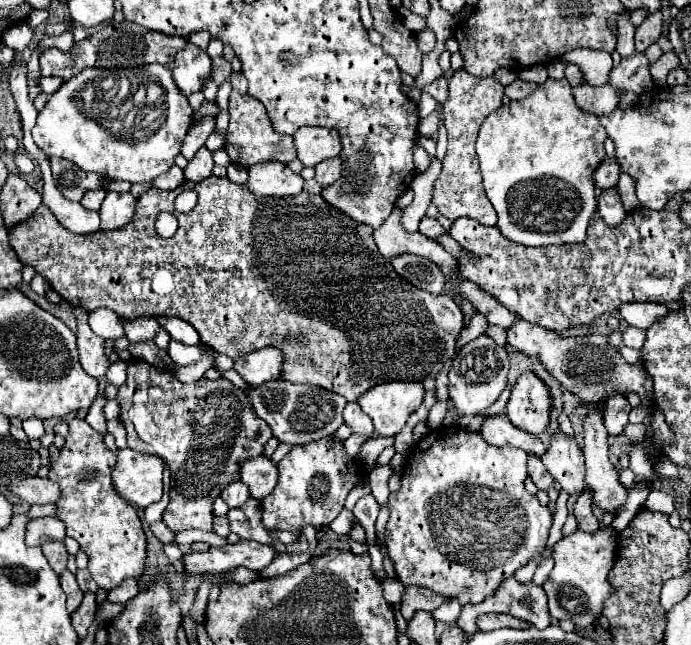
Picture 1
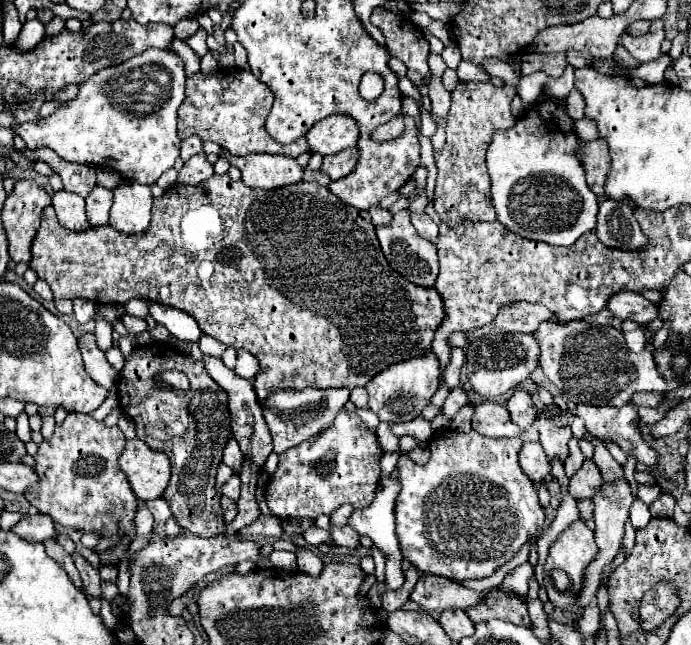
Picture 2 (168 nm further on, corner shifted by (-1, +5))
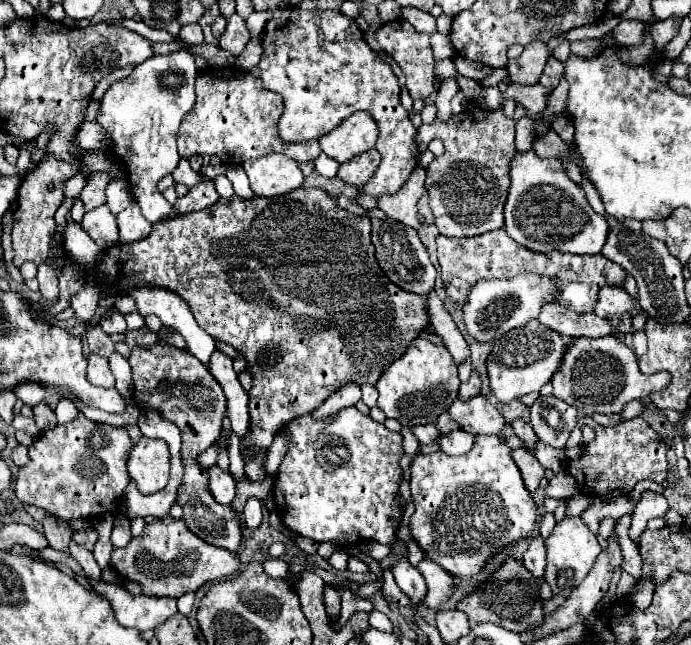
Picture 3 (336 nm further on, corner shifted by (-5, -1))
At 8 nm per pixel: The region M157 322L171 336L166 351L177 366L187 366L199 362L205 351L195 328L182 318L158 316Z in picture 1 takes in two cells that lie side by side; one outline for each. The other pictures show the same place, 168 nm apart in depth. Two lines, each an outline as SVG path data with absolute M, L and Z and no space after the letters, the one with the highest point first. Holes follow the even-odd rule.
M158 316L157 322L167 331L172 340L183 342L183 344L197 345L201 343L199 334L195 328L183 321L182 318L170 316Z
M171 339L166 351L174 364L177 366L187 366L201 360L205 346L202 343L197 345L183 344L183 342Z

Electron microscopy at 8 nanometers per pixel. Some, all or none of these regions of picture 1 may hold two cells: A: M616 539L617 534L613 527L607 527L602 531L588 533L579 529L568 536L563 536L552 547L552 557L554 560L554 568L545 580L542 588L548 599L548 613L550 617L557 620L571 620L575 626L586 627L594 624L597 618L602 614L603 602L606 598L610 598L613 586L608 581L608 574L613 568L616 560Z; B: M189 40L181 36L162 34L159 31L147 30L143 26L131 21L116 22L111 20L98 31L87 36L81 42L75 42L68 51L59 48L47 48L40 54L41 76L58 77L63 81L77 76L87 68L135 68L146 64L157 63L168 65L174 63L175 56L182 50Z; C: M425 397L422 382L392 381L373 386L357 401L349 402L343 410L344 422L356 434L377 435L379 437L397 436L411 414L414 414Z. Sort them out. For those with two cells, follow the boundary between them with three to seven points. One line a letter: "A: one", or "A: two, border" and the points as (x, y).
A: one
B: one
C: two, border (356, 401), (372, 421), (373, 433)

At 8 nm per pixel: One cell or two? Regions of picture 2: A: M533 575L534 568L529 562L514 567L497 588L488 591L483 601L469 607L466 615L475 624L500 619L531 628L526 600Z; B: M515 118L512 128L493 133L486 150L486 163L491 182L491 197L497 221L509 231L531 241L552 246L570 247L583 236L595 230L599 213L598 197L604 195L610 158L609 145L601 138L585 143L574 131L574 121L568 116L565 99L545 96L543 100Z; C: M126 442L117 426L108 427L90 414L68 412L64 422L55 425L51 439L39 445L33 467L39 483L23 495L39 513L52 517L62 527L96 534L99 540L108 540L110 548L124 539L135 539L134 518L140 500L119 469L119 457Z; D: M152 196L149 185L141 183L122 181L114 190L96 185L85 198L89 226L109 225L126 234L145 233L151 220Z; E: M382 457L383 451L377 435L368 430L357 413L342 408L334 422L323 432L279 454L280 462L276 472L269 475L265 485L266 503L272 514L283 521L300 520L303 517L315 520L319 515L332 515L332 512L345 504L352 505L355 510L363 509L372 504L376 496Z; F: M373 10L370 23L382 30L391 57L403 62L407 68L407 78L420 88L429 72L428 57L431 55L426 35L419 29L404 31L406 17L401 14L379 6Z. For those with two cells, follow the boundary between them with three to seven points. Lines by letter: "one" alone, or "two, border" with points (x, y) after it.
A: two, border (496, 589), (518, 594), (525, 600)
B: two, border (585, 143), (579, 150), (580, 163), (584, 169), (584, 180), (587, 186), (598, 196)
C: one
D: two, border (113, 190), (112, 201), (108, 211), (109, 224)
E: one
F: one

